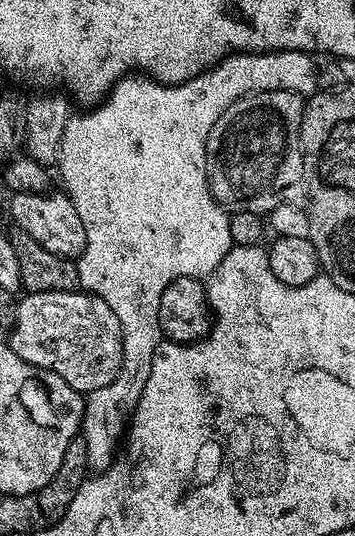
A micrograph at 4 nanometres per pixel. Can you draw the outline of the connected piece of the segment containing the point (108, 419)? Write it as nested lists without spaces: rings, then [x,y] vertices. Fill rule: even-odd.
[[[281,49],[277,53],[235,53],[225,58],[224,61],[213,66],[212,69],[206,69],[197,77],[192,77],[189,81],[184,81],[178,85],[162,85],[161,82],[153,80],[148,75],[126,75],[114,85],[109,96],[104,98],[100,103],[86,108],[85,113],[74,112],[67,123],[67,131],[63,131],[63,143],[59,151],[59,159],[56,168],[61,169],[61,181],[63,191],[71,199],[75,211],[79,211],[79,220],[83,223],[83,231],[87,231],[87,243],[80,257],[76,258],[77,263],[77,280],[82,290],[94,293],[111,311],[115,311],[115,319],[119,319],[121,328],[121,366],[111,379],[103,387],[91,391],[85,397],[85,414],[81,420],[81,433],[87,443],[87,459],[89,460],[89,469],[100,471],[106,469],[111,464],[114,457],[119,452],[119,442],[126,432],[127,426],[133,416],[135,407],[140,403],[143,395],[143,387],[147,387],[147,379],[151,379],[151,363],[155,359],[155,351],[163,340],[161,324],[159,323],[159,299],[163,299],[163,291],[167,291],[169,284],[180,277],[195,277],[198,279],[208,278],[209,274],[223,263],[223,255],[232,249],[234,244],[231,239],[231,227],[229,226],[229,213],[222,205],[218,205],[213,192],[209,190],[209,176],[205,170],[207,163],[207,139],[211,135],[211,127],[241,97],[248,97],[251,93],[266,93],[267,91],[291,91],[297,93],[306,99],[318,92],[318,66],[313,66],[314,58],[308,53],[300,53],[294,49]],[[145,253],[177,253],[177,269],[121,269],[121,265],[145,265]]]

